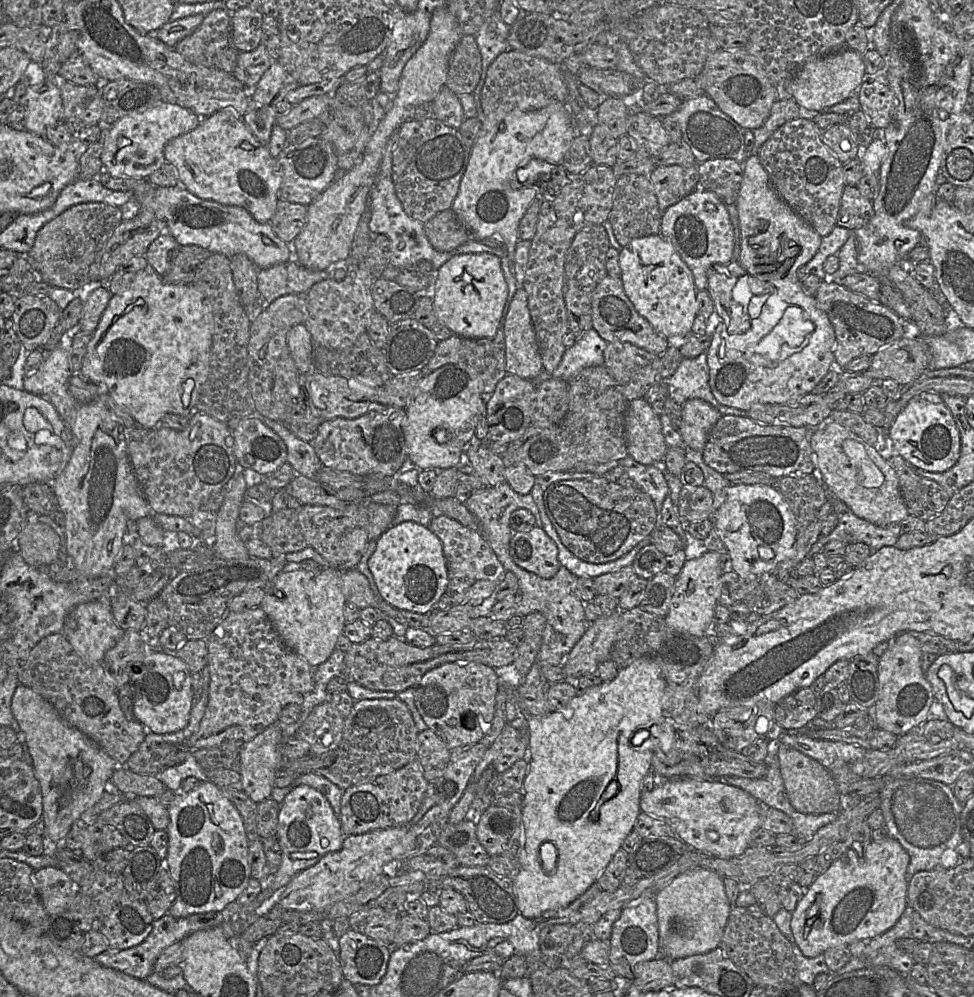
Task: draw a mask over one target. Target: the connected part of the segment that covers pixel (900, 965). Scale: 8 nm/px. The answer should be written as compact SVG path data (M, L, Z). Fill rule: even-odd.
M907 904L900 919L884 933L867 941L863 957L853 957L842 968L830 972L830 976L842 975L869 966L888 966L901 975L909 975L915 961L912 956L897 946L901 938L912 938L912 916L914 909Z

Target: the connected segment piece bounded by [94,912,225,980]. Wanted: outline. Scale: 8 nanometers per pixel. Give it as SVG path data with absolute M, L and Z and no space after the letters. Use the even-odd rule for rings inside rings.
M221 912L198 913L183 918L175 918L168 913L154 920L151 932L142 943L122 950L109 948L98 954L94 959L104 967L112 968L134 978L145 980L154 972L156 960L164 949L183 941L185 937L195 931L217 927L223 922L225 922L225 918Z

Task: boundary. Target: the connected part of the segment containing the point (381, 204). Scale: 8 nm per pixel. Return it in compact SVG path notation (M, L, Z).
M384 149L378 174L370 191L369 209L371 211L369 229L372 234L385 234L391 240L391 247L388 252L389 264L393 265L397 269L400 269L406 266L416 266L416 263L420 260L428 260L432 263L436 270L451 257L458 254L482 252L494 254L495 256L499 257L501 262L501 268L508 287L508 302L505 303L510 305L510 302L517 290L517 281L514 275L514 258L513 261L509 260L507 252L503 246L498 248L488 247L475 238L469 238L465 243L452 251L442 252L436 250L425 235L424 223L408 216L403 209L401 201L397 197L392 179L392 157L390 149Z

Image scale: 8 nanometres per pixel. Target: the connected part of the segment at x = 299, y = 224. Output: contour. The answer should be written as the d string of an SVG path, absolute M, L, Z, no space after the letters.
M280 198L270 221L274 233L284 242L293 243L306 224L308 205Z

